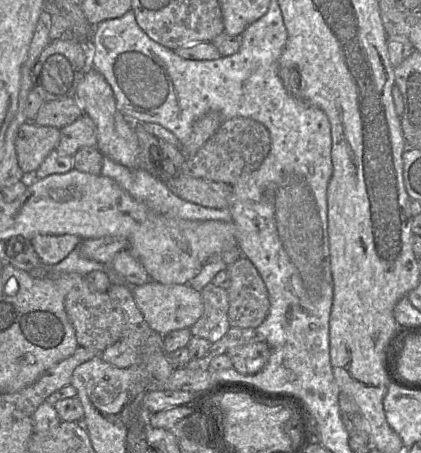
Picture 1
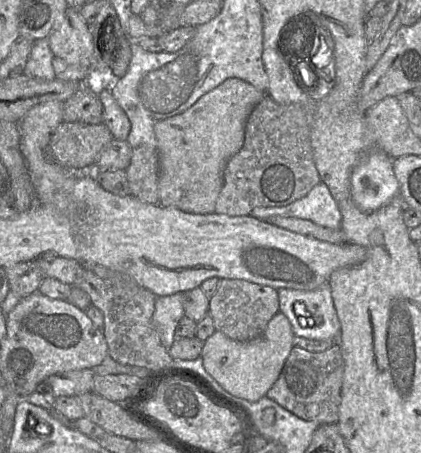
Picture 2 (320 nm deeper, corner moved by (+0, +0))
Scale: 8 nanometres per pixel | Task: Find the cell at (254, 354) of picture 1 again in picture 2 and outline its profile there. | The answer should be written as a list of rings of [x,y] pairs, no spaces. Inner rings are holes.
[[[339,344],[322,352],[293,347],[283,369],[266,396],[299,418],[320,425],[336,424],[339,417],[344,361]]]

